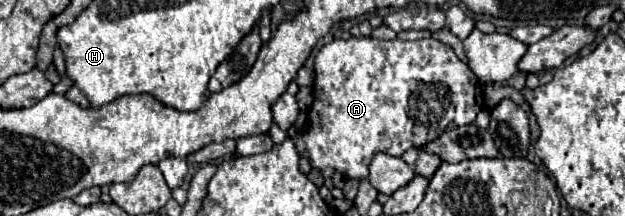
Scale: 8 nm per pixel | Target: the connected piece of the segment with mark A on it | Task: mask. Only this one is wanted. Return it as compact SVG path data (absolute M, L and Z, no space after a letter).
M352 36L350 40L334 40L324 44L314 60L314 104L308 112L308 128L296 132L292 142L310 166L320 170L326 178L336 172L360 182L368 178L368 166L380 152L402 156L408 148L424 148L428 142L442 136L442 132L472 124L476 114L484 108L480 84L474 72L458 60L448 44L434 38L426 40L380 40L374 36Z

